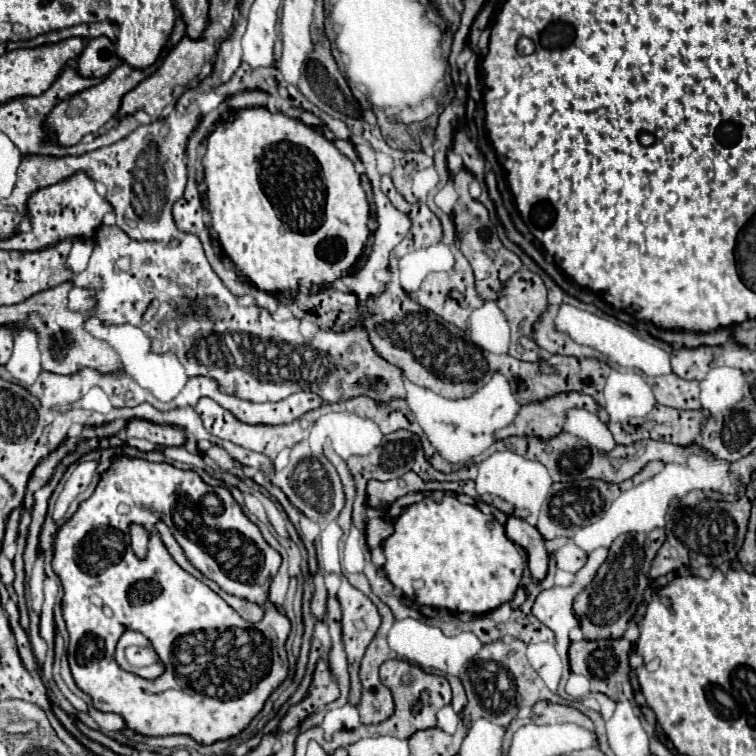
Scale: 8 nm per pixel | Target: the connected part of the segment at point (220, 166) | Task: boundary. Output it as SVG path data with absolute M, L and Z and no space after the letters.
M243 108L241 112L233 114L233 120L219 120L215 124L215 128L211 130L211 134L205 140L205 154L201 158L203 166L205 166L205 184L207 184L207 204L209 204L209 214L211 214L211 226L213 230L219 234L219 242L225 250L225 254L231 258L231 262L237 266L237 270L247 276L259 290L265 292L281 292L281 294L289 294L293 290L299 290L299 286L325 286L331 284L333 280L337 280L341 274L349 272L353 268L353 264L357 262L357 258L361 256L367 238L369 238L369 228L367 228L367 220L369 220L369 202L365 198L365 192L361 188L361 180L359 174L353 168L353 162L343 156L333 142L329 142L321 132L317 132L315 128L303 124L301 120L295 118L287 118L281 112L269 112L267 108Z

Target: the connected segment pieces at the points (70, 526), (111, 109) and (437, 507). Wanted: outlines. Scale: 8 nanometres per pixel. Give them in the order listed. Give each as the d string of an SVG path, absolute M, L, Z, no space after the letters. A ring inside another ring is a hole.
M119 456L115 460L117 462L113 462L111 468L101 474L99 486L95 488L91 498L81 502L77 512L57 530L53 544L55 548L51 566L61 578L63 586L61 610L69 632L67 656L75 684L91 696L97 710L119 714L125 720L127 728L143 736L187 734L199 744L213 744L217 740L237 736L263 708L269 694L287 678L285 640L291 624L285 614L281 614L269 600L265 600L265 586L259 586L261 582L271 582L271 578L277 574L281 556L265 542L259 528L243 514L241 506L235 502L227 488L209 486L195 470L179 470L165 462L159 464L129 456ZM119 504L145 508L145 528L151 536L145 558L137 558L131 550L129 524L133 524L135 520L129 518L129 514L119 514ZM157 520L163 520L169 526L187 560L203 576L213 578L213 582L217 582L221 590L227 590L233 596L263 604L263 620L257 624L243 620L209 586L187 574L183 568L177 568L177 564L173 564L173 558L161 544L157 530L153 530L153 524ZM99 604L109 606L111 616L103 614L103 608ZM127 628L151 634L151 646L165 666L165 672L157 680L145 680L137 674L125 672L115 662L115 644Z
M177 16L175 26L173 26L173 32L171 32L171 36L169 36L169 40L167 40L167 44L165 44L161 56L157 58L157 64L151 64L149 68L139 70L139 68L129 68L129 64L123 62L123 64L117 66L109 76L105 76L97 86L93 86L93 88L89 88L89 90L85 90L85 92L79 92L79 94L75 94L75 96L63 100L61 104L57 104L57 106L53 108L53 112L47 116L47 128L49 128L51 132L57 132L57 142L63 144L63 146L73 146L73 144L81 142L87 134L97 134L103 126L107 126L107 124L115 118L115 114L117 114L117 110L119 110L119 106L121 106L121 98L123 98L129 90L133 90L141 80L145 80L147 76L151 76L151 74L161 66L161 60L171 52L171 48L173 48L183 36L185 36L185 24L181 24L181 16Z
M445 494L441 502L435 502L431 496L425 496L421 502L407 506L405 512L393 522L393 534L383 542L387 578L393 586L401 588L405 596L415 598L417 604L431 608L445 608L455 614L473 612L485 614L509 602L521 582L523 574L523 556L519 548L505 536L505 528L495 520L493 514L483 514L477 506L461 504L455 496ZM421 580L423 588L413 590L413 582Z

